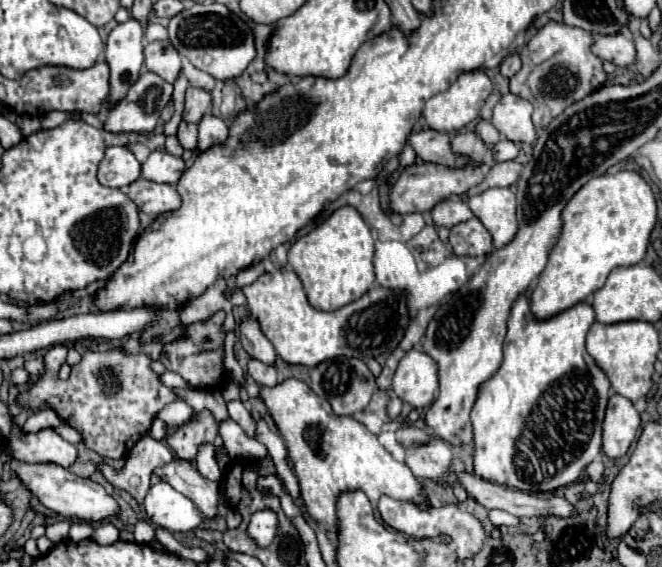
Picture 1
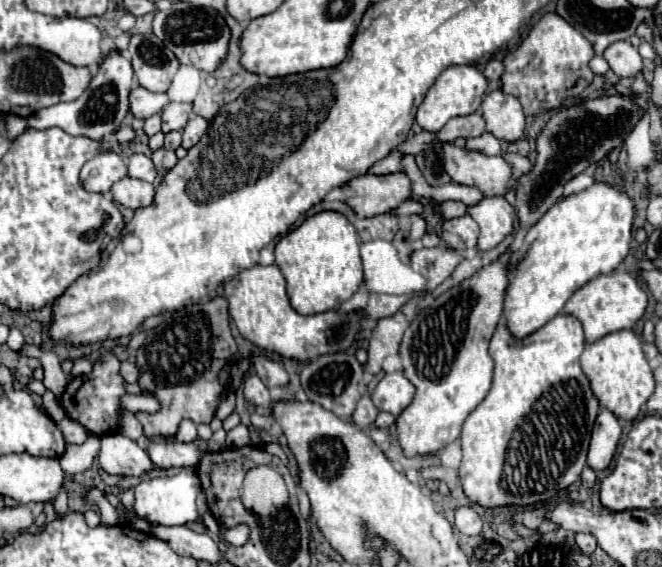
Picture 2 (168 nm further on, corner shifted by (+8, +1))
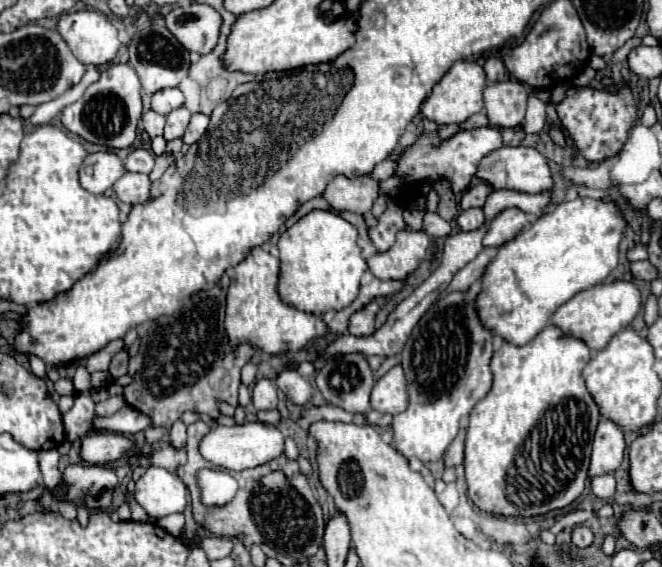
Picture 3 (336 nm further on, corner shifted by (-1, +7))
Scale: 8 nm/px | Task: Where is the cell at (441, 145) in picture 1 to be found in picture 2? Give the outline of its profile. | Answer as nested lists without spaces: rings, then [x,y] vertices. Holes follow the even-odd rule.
[[[445,144],[441,158],[445,172],[457,184],[475,186],[485,196],[505,196],[511,188],[513,170],[503,156],[485,156],[469,152],[467,148]]]

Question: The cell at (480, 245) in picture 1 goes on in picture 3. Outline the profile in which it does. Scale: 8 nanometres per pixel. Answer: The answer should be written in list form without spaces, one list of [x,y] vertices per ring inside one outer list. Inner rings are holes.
[[[470,208],[470,210],[462,210],[456,216],[456,224],[462,232],[470,232],[470,230],[478,230],[482,224],[486,222],[486,216],[482,212],[482,208]]]

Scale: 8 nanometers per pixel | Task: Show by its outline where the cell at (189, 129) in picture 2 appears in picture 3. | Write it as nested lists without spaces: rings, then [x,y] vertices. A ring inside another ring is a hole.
[[[192,114],[192,120],[190,120],[190,124],[188,124],[182,140],[184,140],[186,144],[198,142],[200,136],[206,132],[208,122],[210,122],[210,116],[206,116],[206,114]]]

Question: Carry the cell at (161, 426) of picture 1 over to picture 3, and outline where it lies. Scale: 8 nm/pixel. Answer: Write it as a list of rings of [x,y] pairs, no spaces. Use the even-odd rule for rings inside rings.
[[[122,406],[112,416],[94,416],[92,420],[96,430],[108,430],[114,434],[136,434],[150,426],[150,420],[146,414],[134,410],[132,406]]]

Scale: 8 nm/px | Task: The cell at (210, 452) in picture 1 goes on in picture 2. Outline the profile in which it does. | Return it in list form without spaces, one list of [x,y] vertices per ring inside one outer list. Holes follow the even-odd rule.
[[[183,420],[179,424],[179,430],[177,430],[177,440],[181,442],[191,442],[197,438],[197,428],[195,428],[195,422],[193,420]]]

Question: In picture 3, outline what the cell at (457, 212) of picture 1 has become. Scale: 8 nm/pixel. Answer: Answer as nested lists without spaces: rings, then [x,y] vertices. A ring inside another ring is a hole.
[[[478,184],[474,188],[468,188],[464,194],[462,194],[462,200],[460,200],[460,206],[464,210],[468,208],[482,208],[484,206],[484,200],[486,200],[486,194],[490,194],[492,186],[490,184]]]

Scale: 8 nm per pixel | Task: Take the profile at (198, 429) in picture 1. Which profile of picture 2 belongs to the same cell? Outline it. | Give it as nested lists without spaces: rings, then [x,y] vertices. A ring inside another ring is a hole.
[[[223,296],[185,306],[169,314],[157,328],[149,330],[145,342],[137,350],[137,384],[143,394],[151,392],[159,400],[161,408],[153,414],[135,414],[143,424],[143,434],[147,438],[175,436],[183,418],[191,418],[195,424],[209,424],[221,402],[225,384],[229,382],[235,352],[237,344],[231,336],[227,300]]]

